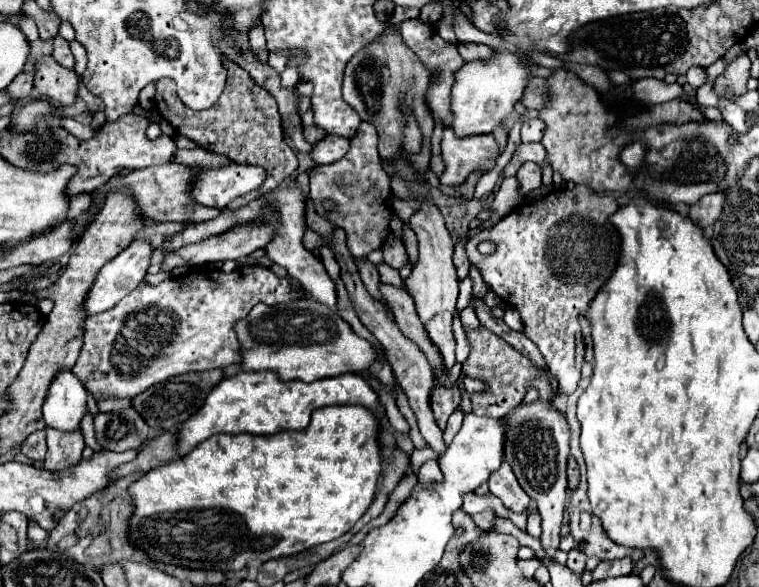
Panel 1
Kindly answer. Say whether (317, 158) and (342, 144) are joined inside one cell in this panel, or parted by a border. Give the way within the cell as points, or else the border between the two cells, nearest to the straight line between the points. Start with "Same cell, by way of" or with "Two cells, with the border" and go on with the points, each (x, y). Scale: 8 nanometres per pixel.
Same cell, by way of (330, 145)

